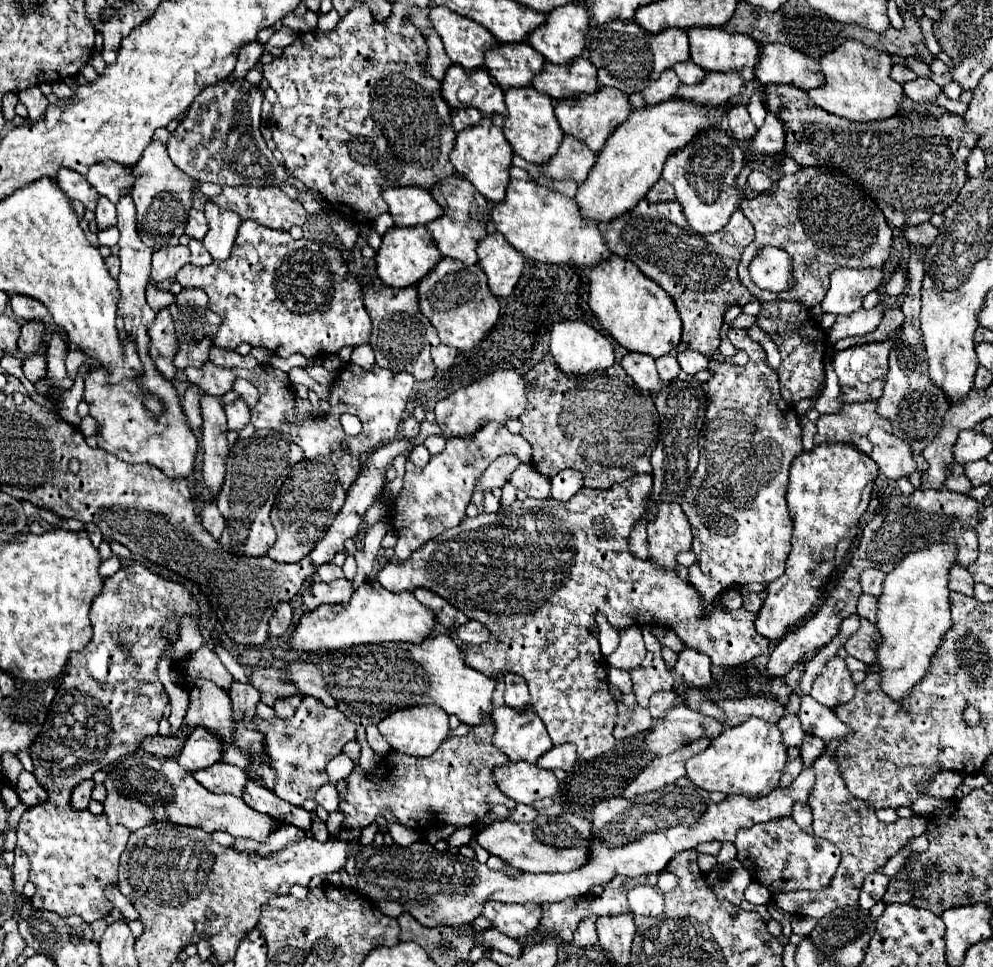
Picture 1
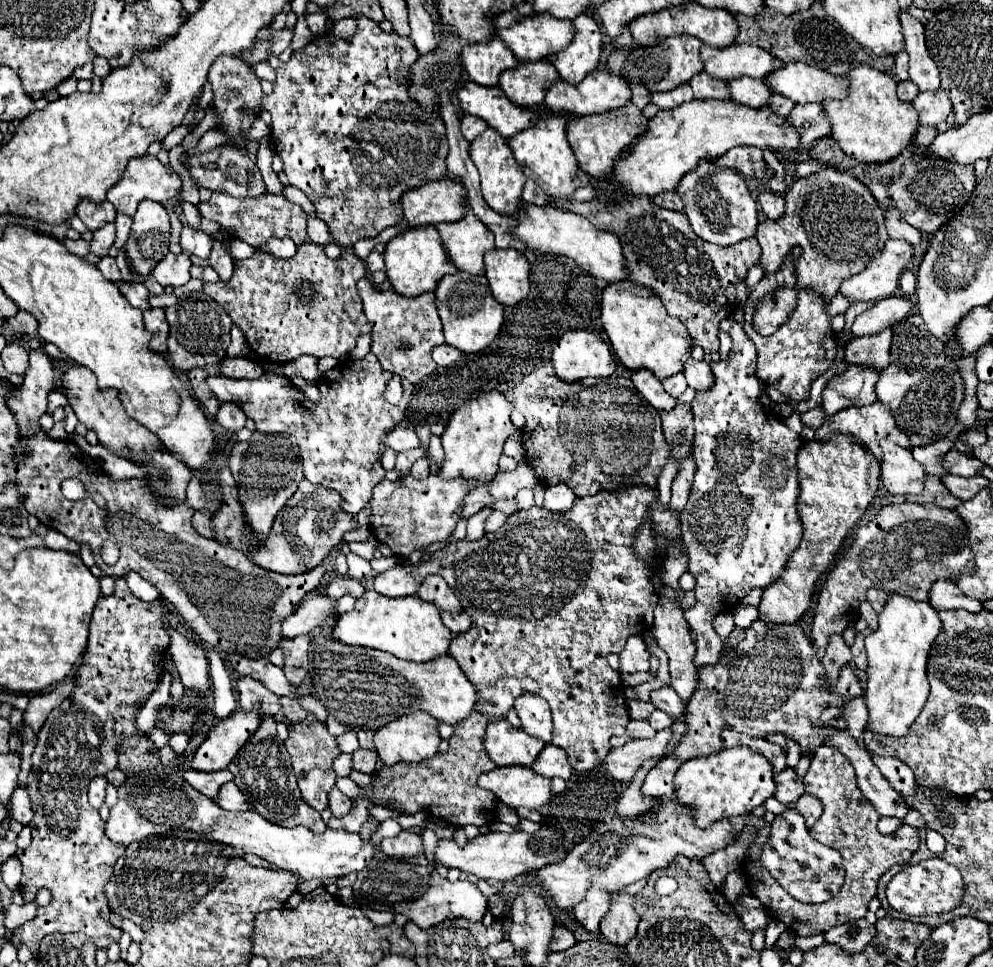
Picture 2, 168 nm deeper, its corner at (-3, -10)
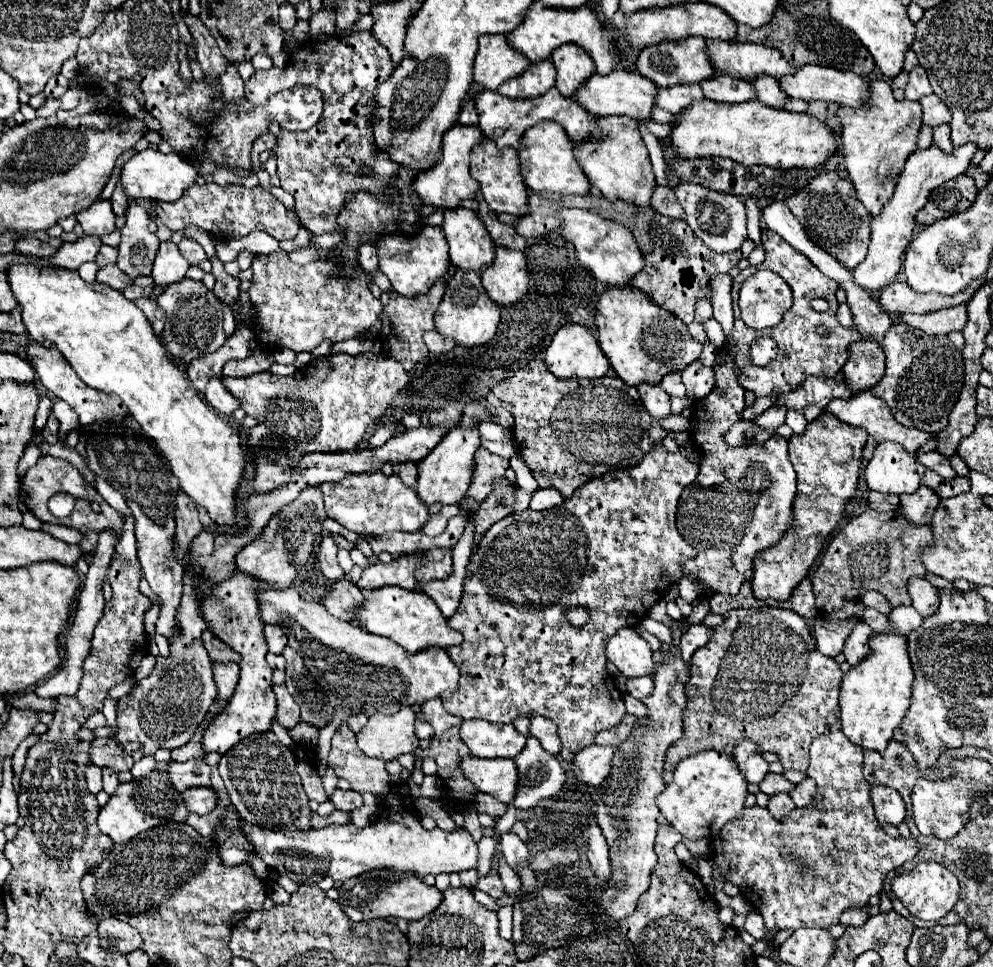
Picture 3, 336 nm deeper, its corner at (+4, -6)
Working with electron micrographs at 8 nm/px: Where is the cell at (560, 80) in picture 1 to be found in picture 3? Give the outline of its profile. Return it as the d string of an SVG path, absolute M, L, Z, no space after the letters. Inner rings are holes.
M614 70L606 76L602 74L592 74L586 84L582 84L576 92L574 92L574 100L588 110L594 116L610 116L610 114L618 114L618 116L634 116L634 120L642 120L642 118L650 118L650 110L654 106L654 92L656 86L652 80L646 80L644 76L640 76L636 70L626 72L626 70Z

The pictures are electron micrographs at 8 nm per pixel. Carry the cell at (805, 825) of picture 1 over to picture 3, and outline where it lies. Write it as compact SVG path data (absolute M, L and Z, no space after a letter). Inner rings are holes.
M806 778L802 784L798 784L794 788L794 792L790 792L790 796L798 808L810 806L814 800L814 794L816 794L816 782L812 778Z

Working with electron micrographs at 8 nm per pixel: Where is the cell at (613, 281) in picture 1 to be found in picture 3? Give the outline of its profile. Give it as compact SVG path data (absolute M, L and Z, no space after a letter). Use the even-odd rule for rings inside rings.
M610 286L600 296L596 304L596 328L600 348L610 360L616 376L632 386L642 382L658 384L662 376L682 372L682 368L692 364L702 352L702 344L688 334L682 320L654 304L642 290L632 286Z

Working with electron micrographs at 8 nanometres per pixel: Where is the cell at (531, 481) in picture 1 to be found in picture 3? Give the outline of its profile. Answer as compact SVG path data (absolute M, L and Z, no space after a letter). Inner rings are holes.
M486 448L478 450L476 456L476 470L474 470L474 484L470 486L468 498L476 498L482 502L488 494L494 492L494 480L504 478L508 470L508 460L490 454Z

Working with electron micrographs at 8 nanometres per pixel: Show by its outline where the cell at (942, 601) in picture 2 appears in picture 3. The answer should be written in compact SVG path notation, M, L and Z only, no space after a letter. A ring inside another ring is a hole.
M910 578L908 594L912 598L912 606L926 618L932 616L940 606L940 590L930 584L926 578Z

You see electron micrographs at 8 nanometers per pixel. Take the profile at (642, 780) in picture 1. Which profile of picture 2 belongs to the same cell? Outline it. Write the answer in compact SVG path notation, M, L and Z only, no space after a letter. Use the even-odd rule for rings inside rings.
M755 620L737 648L723 648L721 660L713 666L699 668L699 684L687 704L687 728L689 732L679 742L677 750L655 766L641 788L649 796L671 796L673 778L677 768L693 758L717 754L723 750L721 732L725 728L739 726L739 732L767 738L771 734L783 734L801 746L801 754L813 752L821 746L821 736L813 732L813 724L833 724L833 728L845 728L841 720L841 704L863 694L853 668L841 668L837 690L825 684L825 672L821 668L819 652L805 636L799 624L765 624Z

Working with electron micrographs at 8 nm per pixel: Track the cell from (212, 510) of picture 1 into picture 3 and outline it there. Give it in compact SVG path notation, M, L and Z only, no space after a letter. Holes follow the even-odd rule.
M178 492L176 496L176 542L178 542L176 556L178 558L182 558L184 550L192 544L194 536L198 536L200 530L202 524L198 520L196 504L184 492Z

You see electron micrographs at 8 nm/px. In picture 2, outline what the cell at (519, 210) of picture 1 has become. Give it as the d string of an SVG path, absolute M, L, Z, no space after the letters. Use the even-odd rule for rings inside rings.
M521 206L519 212L519 224L513 232L515 238L523 240L527 250L535 250L539 254L555 254L555 256L569 256L573 258L579 268L589 272L591 276L599 280L611 282L621 282L627 278L627 264L623 258L623 246L615 232L611 230L601 230L595 228L587 218L567 212L567 210L557 210L553 206Z

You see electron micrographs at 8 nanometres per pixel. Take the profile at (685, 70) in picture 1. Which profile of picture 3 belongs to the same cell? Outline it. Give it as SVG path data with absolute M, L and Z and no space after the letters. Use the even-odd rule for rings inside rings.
M714 74L712 78L702 80L700 86L704 96L716 102L738 104L754 98L754 92L748 80L734 80L732 76L726 76L726 74Z

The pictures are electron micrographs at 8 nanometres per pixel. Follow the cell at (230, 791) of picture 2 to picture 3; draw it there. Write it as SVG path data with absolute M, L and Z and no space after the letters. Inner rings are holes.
M190 788L182 792L182 798L186 800L186 808L190 808L190 812L196 812L200 816L212 812L218 800L214 788Z

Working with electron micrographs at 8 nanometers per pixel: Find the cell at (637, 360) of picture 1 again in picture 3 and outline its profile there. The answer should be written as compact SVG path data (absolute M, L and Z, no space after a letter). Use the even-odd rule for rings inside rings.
M640 384L638 392L640 392L640 398L642 398L646 410L650 412L650 416L660 420L670 414L670 396L666 392L662 392L660 384Z

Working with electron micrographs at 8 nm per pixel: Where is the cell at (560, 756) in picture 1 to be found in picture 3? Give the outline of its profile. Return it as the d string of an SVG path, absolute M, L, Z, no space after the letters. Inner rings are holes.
M528 738L526 748L514 758L520 780L514 798L516 808L534 808L542 798L552 798L566 780L564 768L556 756L550 756L536 738Z

